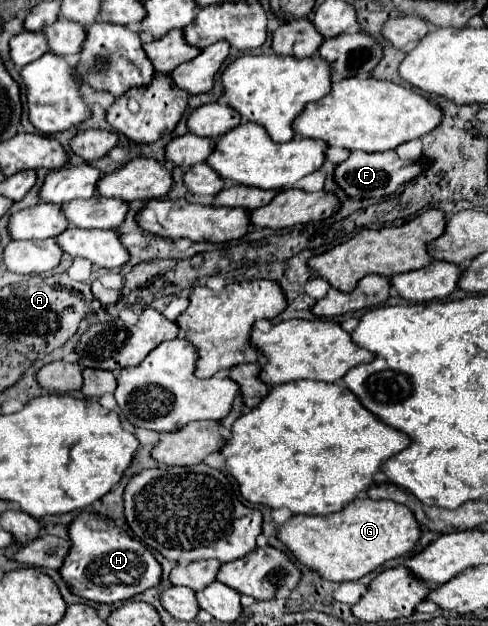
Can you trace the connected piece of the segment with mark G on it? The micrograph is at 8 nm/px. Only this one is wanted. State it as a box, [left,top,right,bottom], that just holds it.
[277,498,423,582]

